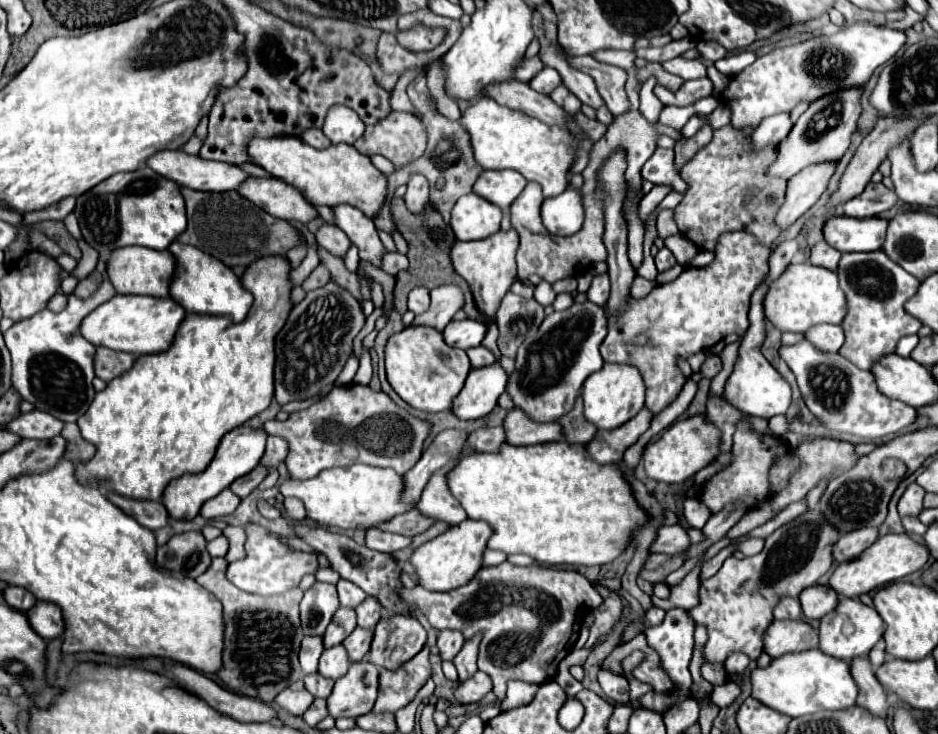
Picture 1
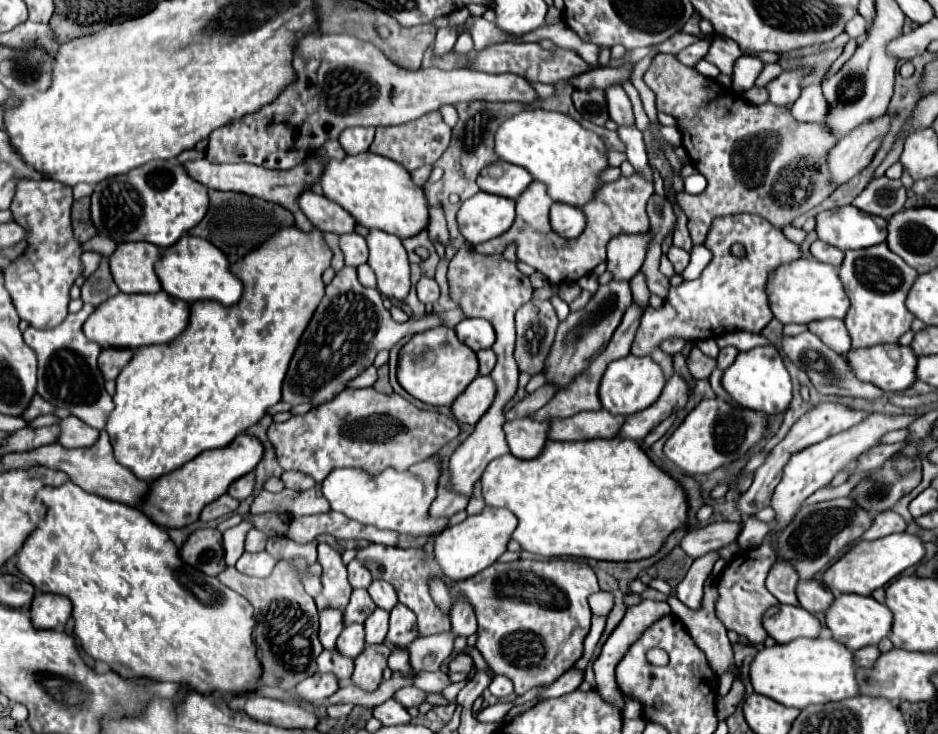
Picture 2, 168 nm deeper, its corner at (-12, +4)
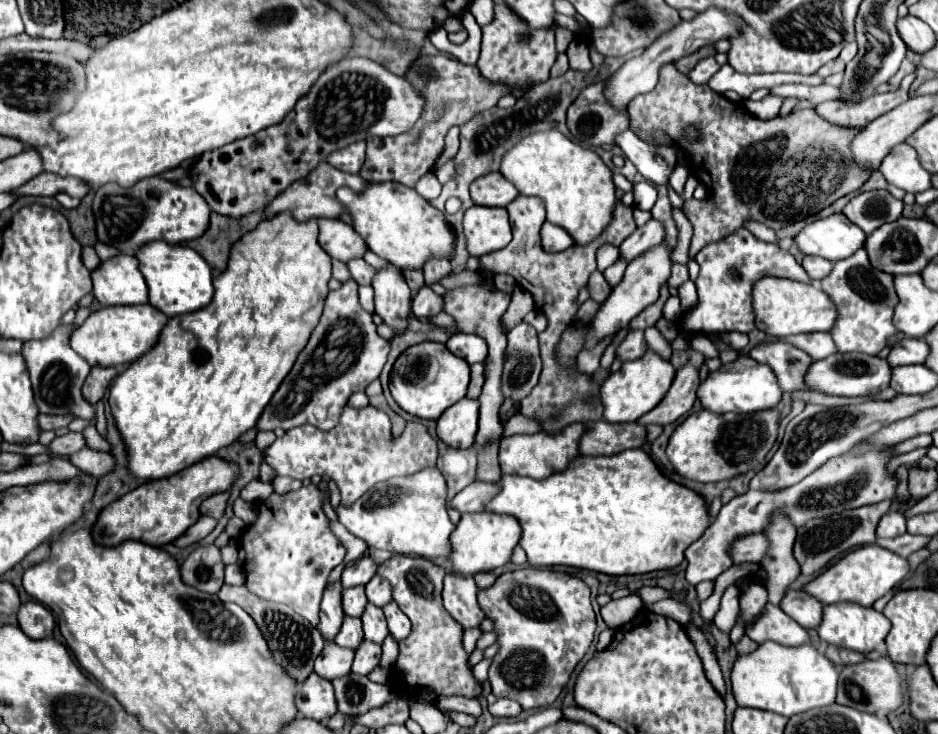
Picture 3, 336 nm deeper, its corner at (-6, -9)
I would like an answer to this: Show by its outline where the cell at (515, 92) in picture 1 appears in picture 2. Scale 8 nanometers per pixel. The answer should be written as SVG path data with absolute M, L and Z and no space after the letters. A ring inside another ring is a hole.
M306 34L306 38L298 44L298 52L294 54L294 70L298 80L292 82L272 104L262 110L248 114L230 126L218 128L208 138L206 158L214 164L226 162L248 162L256 166L264 166L270 170L290 170L302 164L310 154L320 150L330 138L338 138L342 130L352 126L398 126L412 122L432 110L438 110L444 104L458 102L534 102L538 96L528 80L518 78L516 74L486 74L476 70L440 70L440 68L418 68L406 70L394 66L374 44L362 42L354 36L346 34Z

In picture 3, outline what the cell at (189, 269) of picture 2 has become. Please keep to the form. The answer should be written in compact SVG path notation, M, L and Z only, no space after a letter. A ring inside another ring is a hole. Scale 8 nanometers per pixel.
M148 243L148 247L144 247L144 251L140 251L140 255L136 257L140 261L140 271L150 291L150 305L162 311L164 315L174 317L180 313L192 313L206 307L212 301L212 269L190 247Z

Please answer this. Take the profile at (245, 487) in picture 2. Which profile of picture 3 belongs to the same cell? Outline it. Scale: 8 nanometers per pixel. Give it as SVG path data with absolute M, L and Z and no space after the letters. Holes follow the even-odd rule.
M228 493L212 495L212 497L208 497L208 499L200 505L200 513L202 513L202 515L210 515L210 517L220 519L220 517L224 515L226 503L228 503Z

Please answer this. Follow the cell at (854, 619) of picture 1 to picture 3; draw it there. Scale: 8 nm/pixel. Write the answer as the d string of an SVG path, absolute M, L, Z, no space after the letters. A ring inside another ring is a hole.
M854 603L826 605L824 607L824 619L818 627L818 635L820 635L822 641L836 645L836 647L852 649L852 651L858 651L858 653L870 653L872 649L876 649L878 643L882 643L886 639L888 631L890 631L890 621L882 613L854 605Z

